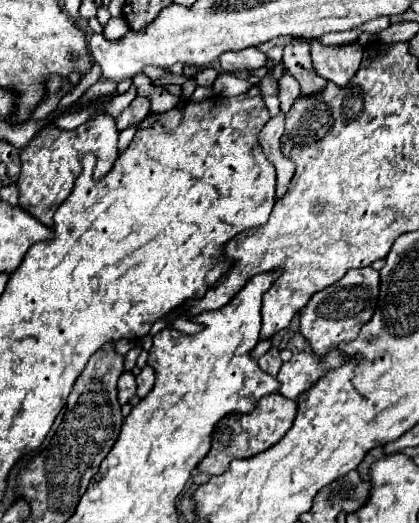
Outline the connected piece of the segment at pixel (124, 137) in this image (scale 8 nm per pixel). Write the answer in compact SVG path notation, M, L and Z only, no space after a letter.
M138 122L138 124L134 124L134 126L130 126L130 128L127 128L120 132L119 138L118 138L119 154L127 148L128 144L130 144L130 142L132 141L135 133L137 131L139 124L140 124L140 122Z

